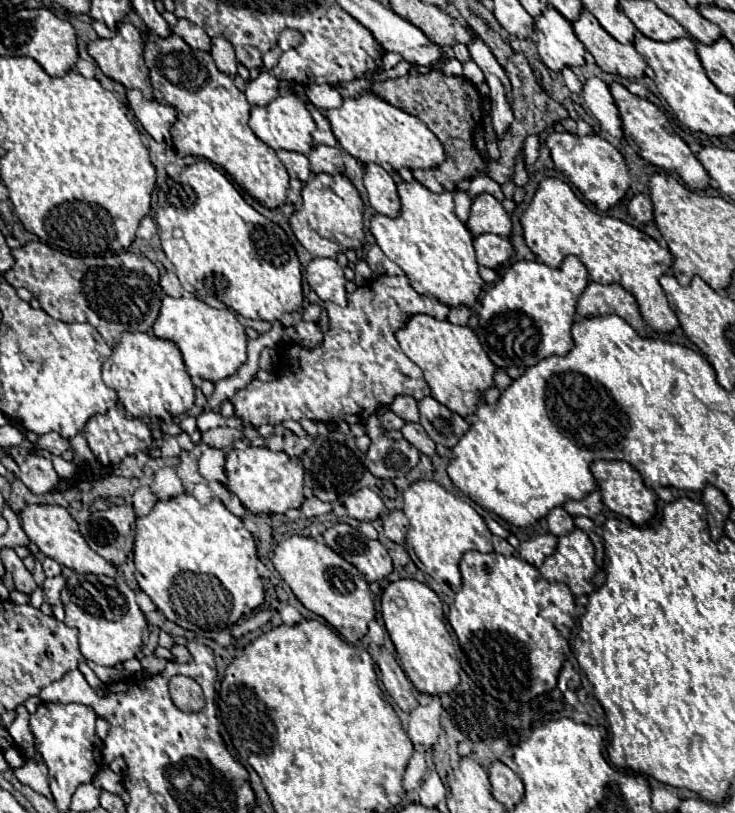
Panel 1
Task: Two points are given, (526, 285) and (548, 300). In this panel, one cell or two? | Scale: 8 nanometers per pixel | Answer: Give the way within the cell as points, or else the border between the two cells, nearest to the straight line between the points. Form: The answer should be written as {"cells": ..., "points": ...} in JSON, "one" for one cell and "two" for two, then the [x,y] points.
{"cells":"one","points":[[534,301]]}

